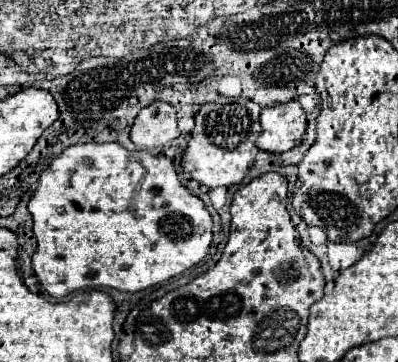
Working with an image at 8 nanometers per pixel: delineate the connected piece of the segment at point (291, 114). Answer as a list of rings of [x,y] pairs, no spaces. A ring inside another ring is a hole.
[[[298,101],[264,107],[260,115],[262,133],[256,147],[268,153],[284,153],[302,141],[306,131],[306,111]]]

